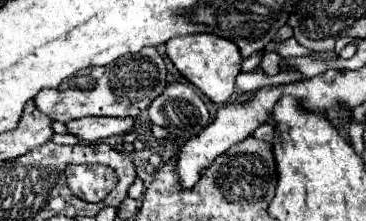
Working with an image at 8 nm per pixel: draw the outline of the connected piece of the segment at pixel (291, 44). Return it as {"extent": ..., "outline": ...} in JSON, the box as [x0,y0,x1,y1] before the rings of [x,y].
{"extent":[265,37,312,58],"outline":[[[294,37],[283,42],[272,41],[265,47],[265,51],[275,51],[282,58],[312,56],[312,51],[298,44]]]}

